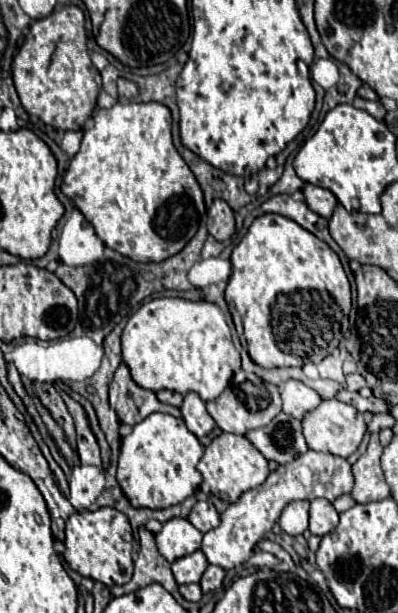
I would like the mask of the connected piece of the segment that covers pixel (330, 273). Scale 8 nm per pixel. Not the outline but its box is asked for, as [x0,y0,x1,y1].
[226,214,352,368]

